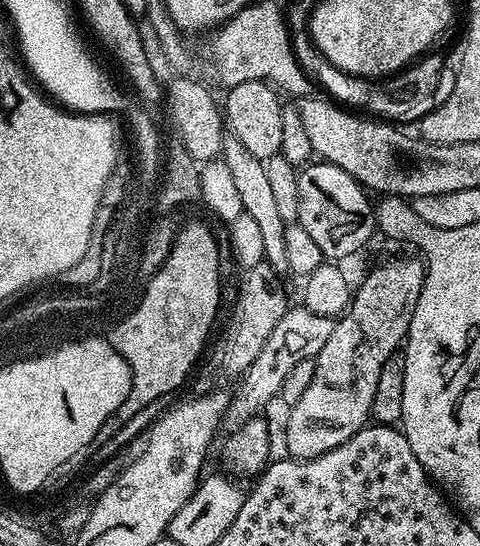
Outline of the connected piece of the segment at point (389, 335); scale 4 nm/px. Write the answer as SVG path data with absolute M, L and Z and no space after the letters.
M423 258L392 259L381 267L376 267L364 279L361 287L355 288L352 302L347 311L337 322L334 333L330 333L330 341L322 345L316 355L314 377L310 381L306 393L291 404L288 420L284 423L284 443L288 446L287 454L293 459L313 459L319 455L330 453L330 449L338 449L354 433L358 433L369 422L374 401L374 389L378 385L378 373L382 373L382 365L405 342L408 326L412 320L412 310L420 296L424 284L426 264Z

